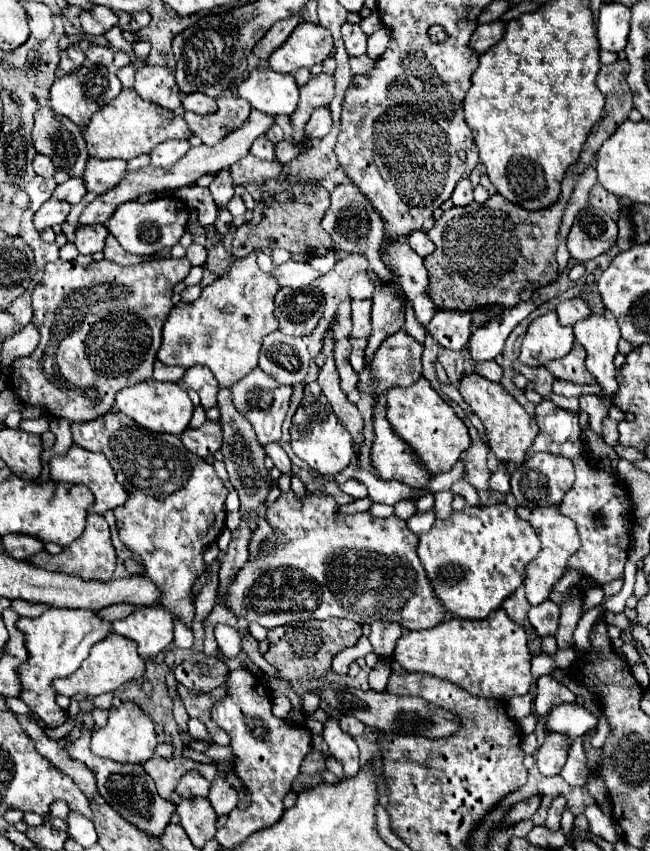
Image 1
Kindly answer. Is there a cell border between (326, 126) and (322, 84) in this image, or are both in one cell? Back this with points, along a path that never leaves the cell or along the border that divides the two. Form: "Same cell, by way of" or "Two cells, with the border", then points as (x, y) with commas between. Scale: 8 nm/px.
Two cells, with the border (307, 144), (307, 140), (305, 139), (305, 127), (308, 123), (308, 120), (312, 117), (312, 114), (318, 108), (329, 108)

